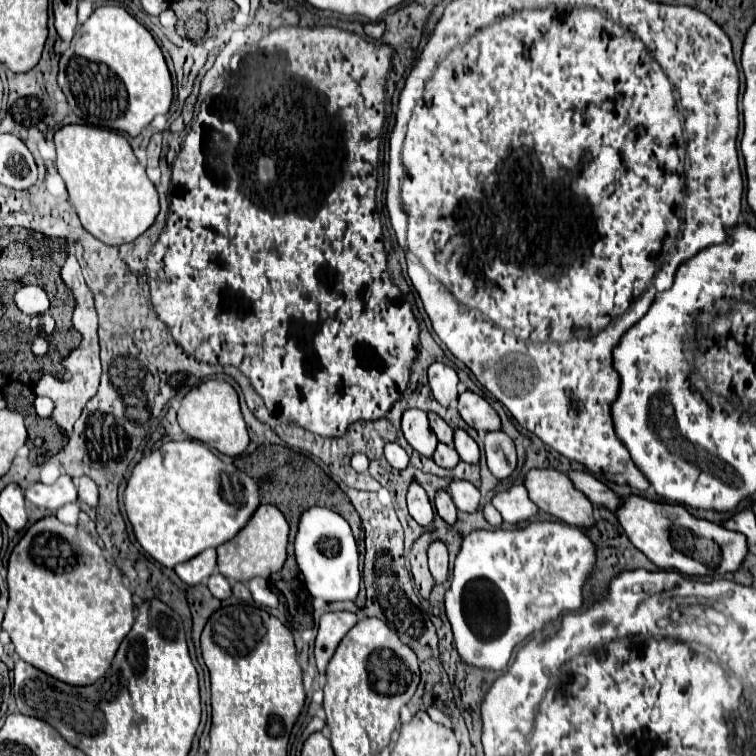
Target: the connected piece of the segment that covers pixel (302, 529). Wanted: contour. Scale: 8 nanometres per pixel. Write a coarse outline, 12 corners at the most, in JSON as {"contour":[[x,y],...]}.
{"contour":[[341,514],[299,518],[295,560],[313,598],[357,598],[359,554]]}

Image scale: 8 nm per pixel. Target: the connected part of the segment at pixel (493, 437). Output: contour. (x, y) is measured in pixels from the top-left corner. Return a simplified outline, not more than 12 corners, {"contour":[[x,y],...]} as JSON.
{"contour":[[503,432],[485,434],[487,466],[507,478],[517,466],[513,440]]}

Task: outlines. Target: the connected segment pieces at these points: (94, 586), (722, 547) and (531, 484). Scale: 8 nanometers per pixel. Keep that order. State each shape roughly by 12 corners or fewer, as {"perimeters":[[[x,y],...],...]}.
{"perimeters":[[[37,520],[9,558],[3,630],[93,684],[133,626],[89,532]],[[629,494],[615,516],[659,568],[735,572],[743,534]],[[533,468],[523,484],[543,512],[593,526],[593,504],[567,474]]]}

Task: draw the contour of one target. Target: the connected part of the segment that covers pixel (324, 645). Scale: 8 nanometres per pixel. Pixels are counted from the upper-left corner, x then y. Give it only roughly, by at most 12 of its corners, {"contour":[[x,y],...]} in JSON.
{"contour":[[353,612],[321,616],[315,662],[321,678],[337,644],[355,624]]}

